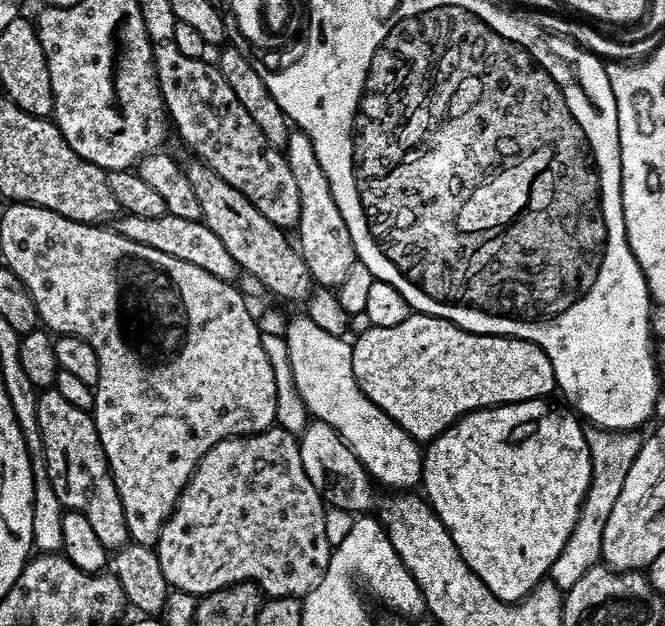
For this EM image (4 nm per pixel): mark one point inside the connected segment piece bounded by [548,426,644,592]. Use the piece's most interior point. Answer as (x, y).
(612, 452)

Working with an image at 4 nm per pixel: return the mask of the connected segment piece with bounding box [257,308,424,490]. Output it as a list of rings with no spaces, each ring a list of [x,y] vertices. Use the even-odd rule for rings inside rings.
[[[268,308],[257,315],[261,335],[278,334],[284,337],[290,360],[294,386],[306,406],[309,417],[321,424],[329,424],[350,446],[368,475],[377,485],[385,484],[388,490],[412,490],[421,483],[424,475],[424,457],[421,445],[386,410],[374,406],[358,386],[352,369],[350,344],[344,336],[326,334],[322,326],[314,326],[307,318],[287,322],[278,308]]]

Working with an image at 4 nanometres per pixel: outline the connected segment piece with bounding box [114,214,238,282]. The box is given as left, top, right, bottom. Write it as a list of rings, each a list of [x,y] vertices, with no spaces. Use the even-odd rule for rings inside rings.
[[[124,214],[116,222],[114,231],[130,238],[130,242],[142,242],[142,246],[154,246],[154,250],[162,250],[162,254],[170,254],[170,258],[194,262],[194,266],[206,270],[206,274],[214,274],[214,278],[229,282],[237,279],[235,276],[238,276],[238,269],[234,258],[230,258],[230,253],[226,251],[226,246],[222,246],[218,234],[214,234],[214,230],[210,230],[210,226],[206,226],[201,219],[174,218],[169,215],[162,218],[138,218]]]

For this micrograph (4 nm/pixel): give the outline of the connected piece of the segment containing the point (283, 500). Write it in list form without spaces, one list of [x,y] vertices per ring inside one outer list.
[[[279,426],[252,436],[231,436],[206,450],[154,545],[169,589],[187,592],[193,598],[247,580],[255,582],[268,598],[303,598],[326,574],[333,547],[326,538],[326,502],[302,470],[300,440]]]

